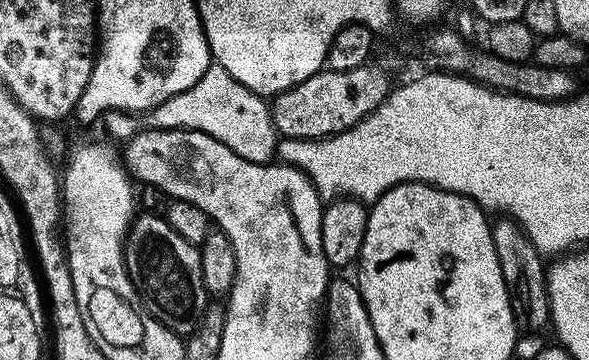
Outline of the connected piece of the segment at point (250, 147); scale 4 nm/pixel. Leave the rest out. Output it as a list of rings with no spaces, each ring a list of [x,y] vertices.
[[[219,64],[209,65],[207,72],[194,84],[194,88],[186,88],[178,96],[166,100],[160,106],[147,111],[147,125],[162,130],[201,130],[210,136],[214,136],[222,144],[226,144],[238,156],[242,156],[251,162],[268,162],[271,154],[278,150],[278,135],[276,125],[272,122],[270,106],[261,95],[255,94],[250,88],[246,88],[230,72],[226,72]]]

